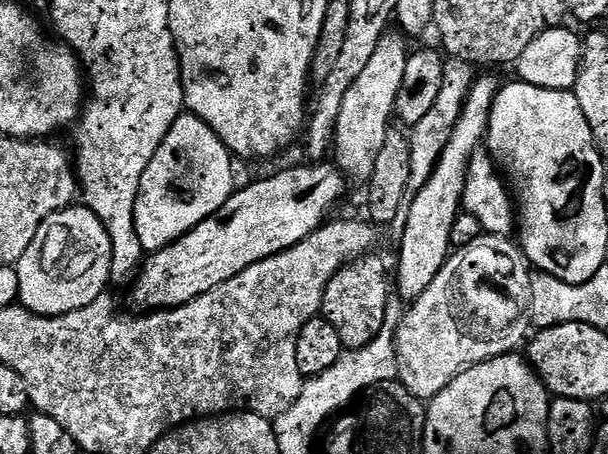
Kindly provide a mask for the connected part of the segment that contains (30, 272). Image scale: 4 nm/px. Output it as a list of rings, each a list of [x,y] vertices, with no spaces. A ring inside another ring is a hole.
[[[72,206],[55,212],[37,230],[37,238],[29,242],[29,250],[19,259],[19,299],[22,307],[28,308],[38,316],[64,316],[73,310],[89,306],[99,296],[108,291],[111,284],[111,259],[113,246],[101,218],[93,214],[86,206]]]

